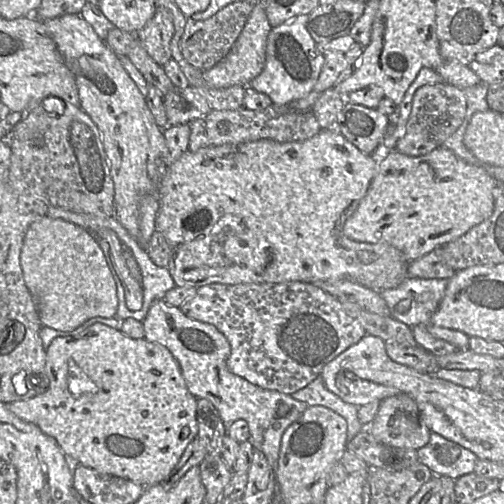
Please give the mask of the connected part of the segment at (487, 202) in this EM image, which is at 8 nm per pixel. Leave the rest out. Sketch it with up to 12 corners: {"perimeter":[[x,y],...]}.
{"perimeter":[[440,146],[377,158],[343,226],[411,262],[493,213],[498,181]]}

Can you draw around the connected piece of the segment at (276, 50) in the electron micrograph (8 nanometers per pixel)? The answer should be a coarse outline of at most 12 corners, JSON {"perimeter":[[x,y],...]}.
{"perimeter":[[308,15],[272,27],[262,72],[248,86],[272,106],[308,95],[324,51]]}

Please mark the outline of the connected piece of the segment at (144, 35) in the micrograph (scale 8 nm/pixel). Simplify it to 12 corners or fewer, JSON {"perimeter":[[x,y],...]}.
{"perimeter":[[157,9],[136,33],[160,65],[172,59],[174,24],[170,13]]}

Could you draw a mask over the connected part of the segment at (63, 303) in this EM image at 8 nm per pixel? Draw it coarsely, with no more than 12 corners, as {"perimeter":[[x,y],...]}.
{"perimeter":[[42,216],[20,264],[43,326],[115,317],[115,274],[84,228]]}

